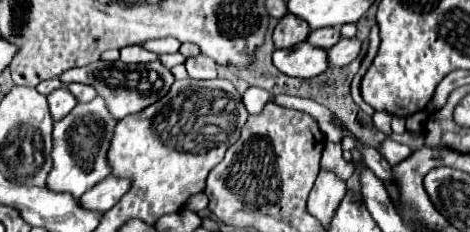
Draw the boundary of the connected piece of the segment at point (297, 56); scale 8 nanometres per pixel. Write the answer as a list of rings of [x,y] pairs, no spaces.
[[[306,41],[296,47],[290,47],[290,49],[274,51],[272,61],[282,73],[286,73],[290,77],[302,77],[302,79],[316,77],[328,67],[326,51],[312,47]]]

